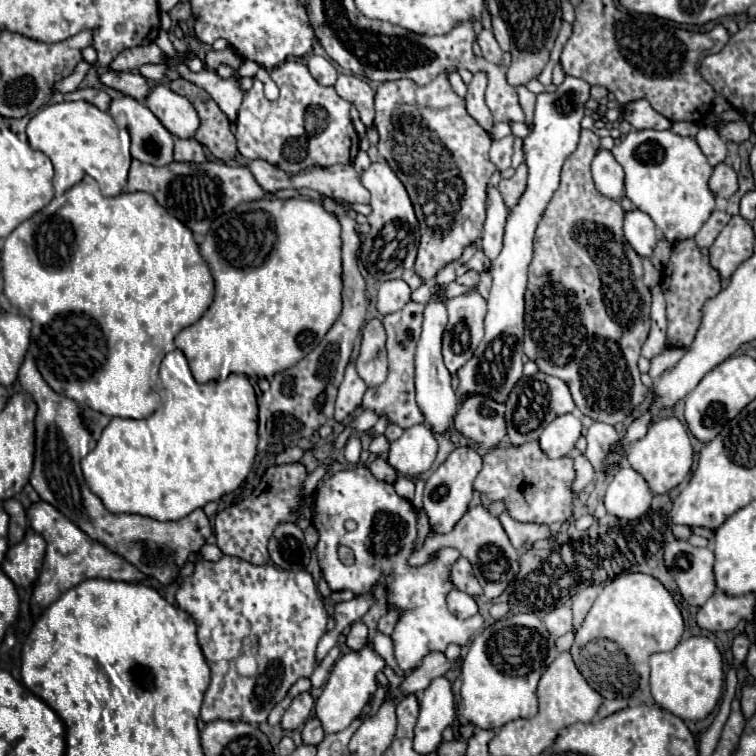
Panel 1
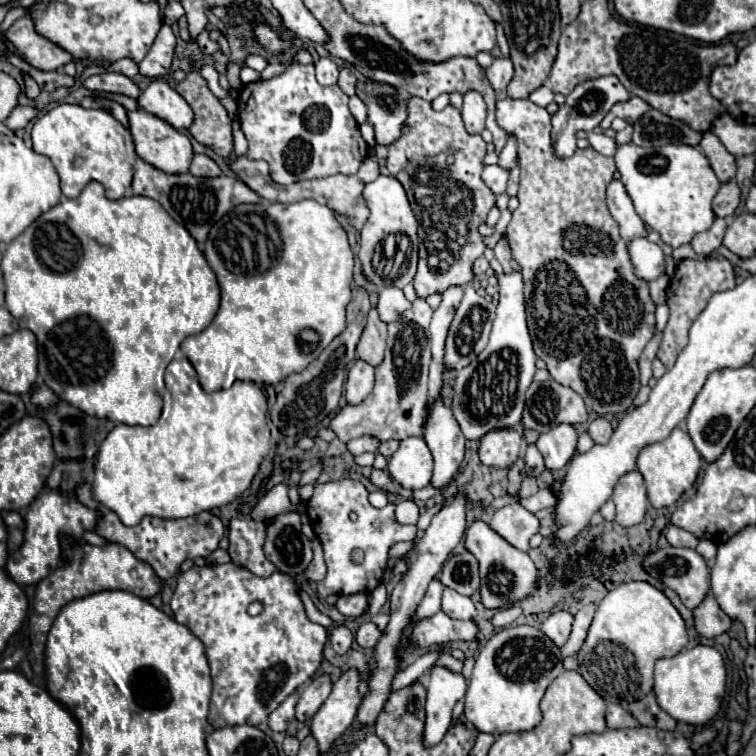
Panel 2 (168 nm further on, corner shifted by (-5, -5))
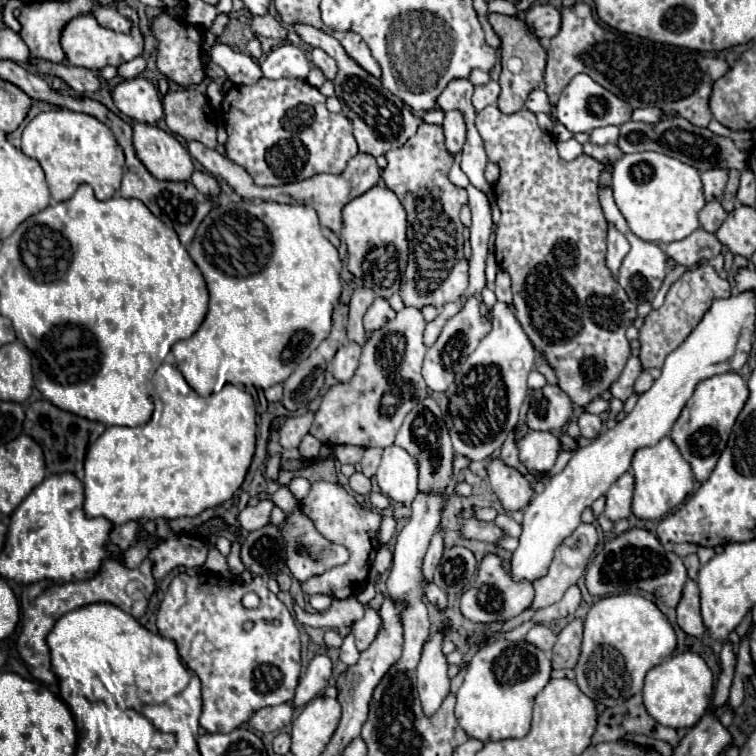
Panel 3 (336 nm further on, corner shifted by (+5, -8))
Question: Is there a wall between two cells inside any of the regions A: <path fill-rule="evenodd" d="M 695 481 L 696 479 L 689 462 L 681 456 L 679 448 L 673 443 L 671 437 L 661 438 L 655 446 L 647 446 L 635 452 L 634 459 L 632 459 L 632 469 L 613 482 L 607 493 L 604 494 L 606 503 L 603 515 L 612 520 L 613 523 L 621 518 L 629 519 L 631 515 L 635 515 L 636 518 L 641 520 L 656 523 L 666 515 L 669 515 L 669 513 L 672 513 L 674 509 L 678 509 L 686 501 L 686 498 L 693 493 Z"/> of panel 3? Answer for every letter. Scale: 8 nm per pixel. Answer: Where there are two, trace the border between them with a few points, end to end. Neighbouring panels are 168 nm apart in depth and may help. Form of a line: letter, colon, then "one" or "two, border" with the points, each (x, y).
A: two, border (631, 470), (633, 476), (632, 514)

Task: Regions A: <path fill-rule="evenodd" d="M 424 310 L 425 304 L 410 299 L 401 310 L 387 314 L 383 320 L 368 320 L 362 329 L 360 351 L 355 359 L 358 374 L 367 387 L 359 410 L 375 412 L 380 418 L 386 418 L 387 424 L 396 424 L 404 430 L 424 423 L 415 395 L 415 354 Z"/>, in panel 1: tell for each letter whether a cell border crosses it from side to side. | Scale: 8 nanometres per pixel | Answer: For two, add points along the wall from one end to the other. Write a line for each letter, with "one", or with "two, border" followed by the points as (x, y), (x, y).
A: two, border (383, 320), (387, 374), (378, 385), (367, 387)

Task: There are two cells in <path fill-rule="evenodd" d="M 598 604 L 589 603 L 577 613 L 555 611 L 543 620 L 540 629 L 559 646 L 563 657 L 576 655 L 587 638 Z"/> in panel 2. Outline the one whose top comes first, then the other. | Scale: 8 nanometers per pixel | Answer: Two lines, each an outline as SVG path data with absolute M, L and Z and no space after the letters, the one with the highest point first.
M589 603L575 613L571 635L565 642L565 645L563 645L563 648L560 648L563 657L576 655L579 652L583 642L587 638L597 606L598 604L596 603Z
M555 611L555 613L551 613L549 617L543 620L540 629L543 630L547 637L550 637L555 645L563 648L571 635L573 621L574 616L569 611Z

